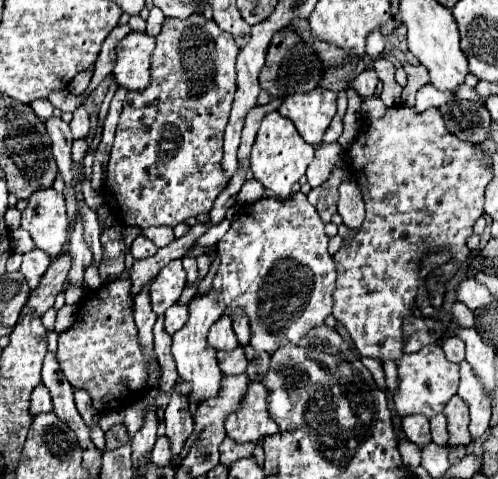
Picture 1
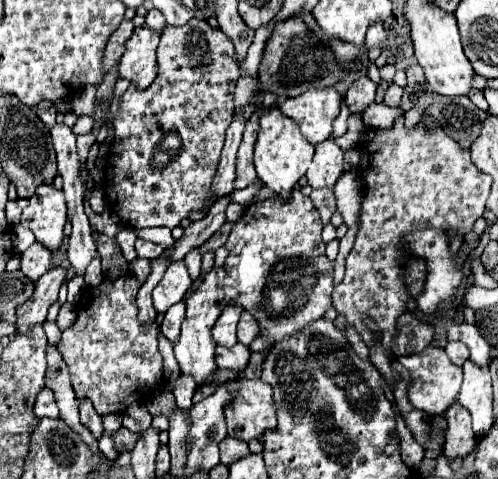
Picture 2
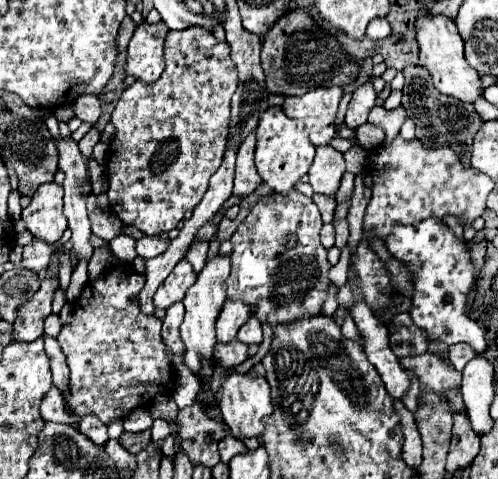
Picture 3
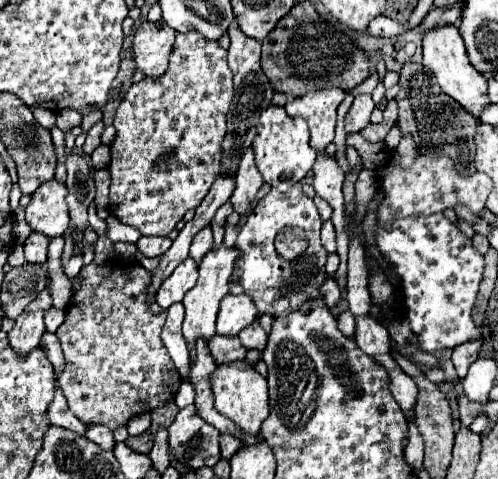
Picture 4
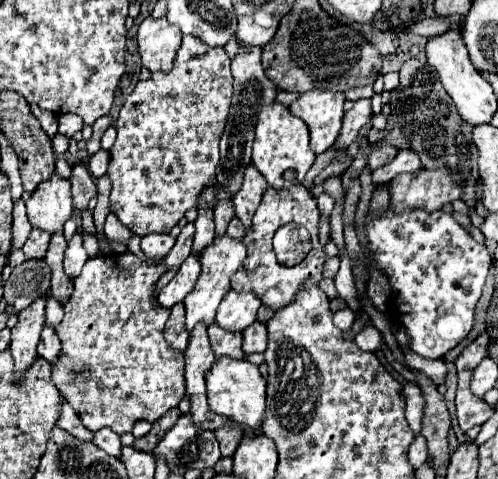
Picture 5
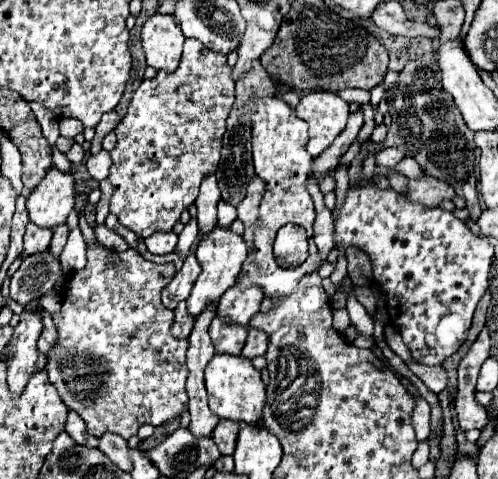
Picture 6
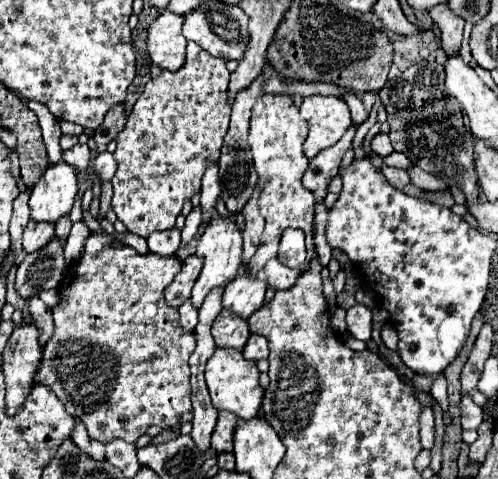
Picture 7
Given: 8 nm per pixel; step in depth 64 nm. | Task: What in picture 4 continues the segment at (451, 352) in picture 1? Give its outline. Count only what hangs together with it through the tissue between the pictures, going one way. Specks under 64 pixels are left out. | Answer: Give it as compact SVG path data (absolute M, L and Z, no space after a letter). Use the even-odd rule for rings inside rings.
M474 340L474 342L466 342L454 348L452 354L452 362L456 366L456 372L460 378L464 378L468 374L468 368L472 362L476 362L476 358L480 356L480 348L482 348L482 340Z

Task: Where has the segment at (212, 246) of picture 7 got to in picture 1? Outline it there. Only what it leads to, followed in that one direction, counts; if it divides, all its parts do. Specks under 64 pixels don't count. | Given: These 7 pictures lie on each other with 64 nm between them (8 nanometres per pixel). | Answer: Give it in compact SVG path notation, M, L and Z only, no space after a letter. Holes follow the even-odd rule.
M210 288L206 294L198 294L196 298L192 298L188 302L188 322L172 336L172 354L178 366L178 374L184 382L188 382L192 386L192 400L204 402L212 396L216 396L220 392L220 380L224 378L220 368L218 368L218 360L216 360L216 350L208 344L206 334L210 330L210 326L224 314L226 304L222 302L220 294Z

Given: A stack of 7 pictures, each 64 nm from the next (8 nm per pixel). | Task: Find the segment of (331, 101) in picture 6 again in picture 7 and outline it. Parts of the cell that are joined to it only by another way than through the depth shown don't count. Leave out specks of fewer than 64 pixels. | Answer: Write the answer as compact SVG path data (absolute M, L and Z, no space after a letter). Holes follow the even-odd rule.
M308 96L300 106L300 114L310 124L308 138L302 146L308 160L320 150L334 146L350 126L348 106L336 96Z

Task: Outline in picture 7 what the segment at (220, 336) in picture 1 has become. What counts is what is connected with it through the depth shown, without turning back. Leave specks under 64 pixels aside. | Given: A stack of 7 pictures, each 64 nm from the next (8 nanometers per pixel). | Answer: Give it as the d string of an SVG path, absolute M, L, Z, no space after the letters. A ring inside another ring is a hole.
M254 274L236 276L224 290L224 308L248 318L256 308L262 306L268 284Z

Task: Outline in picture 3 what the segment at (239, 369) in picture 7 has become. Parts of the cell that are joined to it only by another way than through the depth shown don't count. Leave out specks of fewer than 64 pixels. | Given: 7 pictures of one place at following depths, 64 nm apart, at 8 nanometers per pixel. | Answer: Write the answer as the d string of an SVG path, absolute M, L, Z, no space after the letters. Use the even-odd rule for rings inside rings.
M226 374L222 386L218 388L218 392L214 394L216 404L220 406L220 414L224 418L224 422L230 426L232 436L236 438L252 438L252 436L260 436L264 430L264 422L266 418L274 412L272 402L270 402L270 386L266 382L266 378L262 376L250 376L250 374Z

